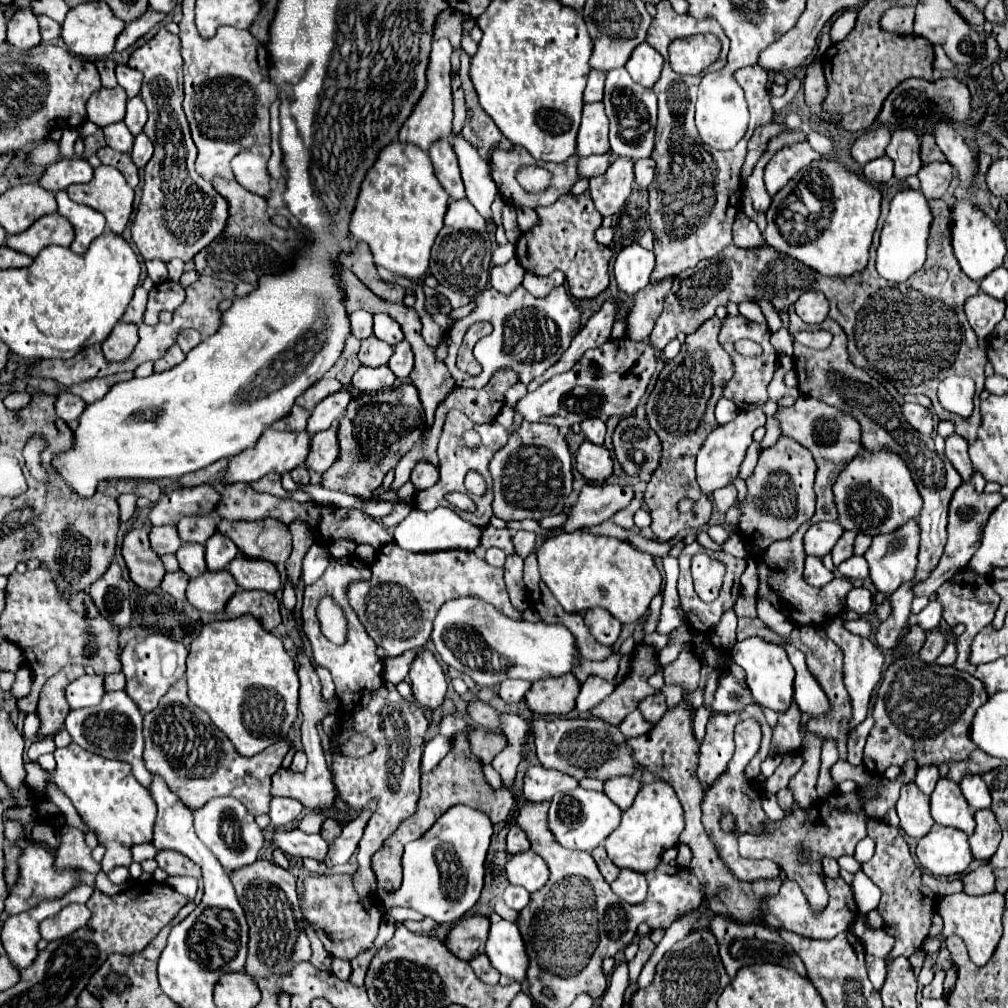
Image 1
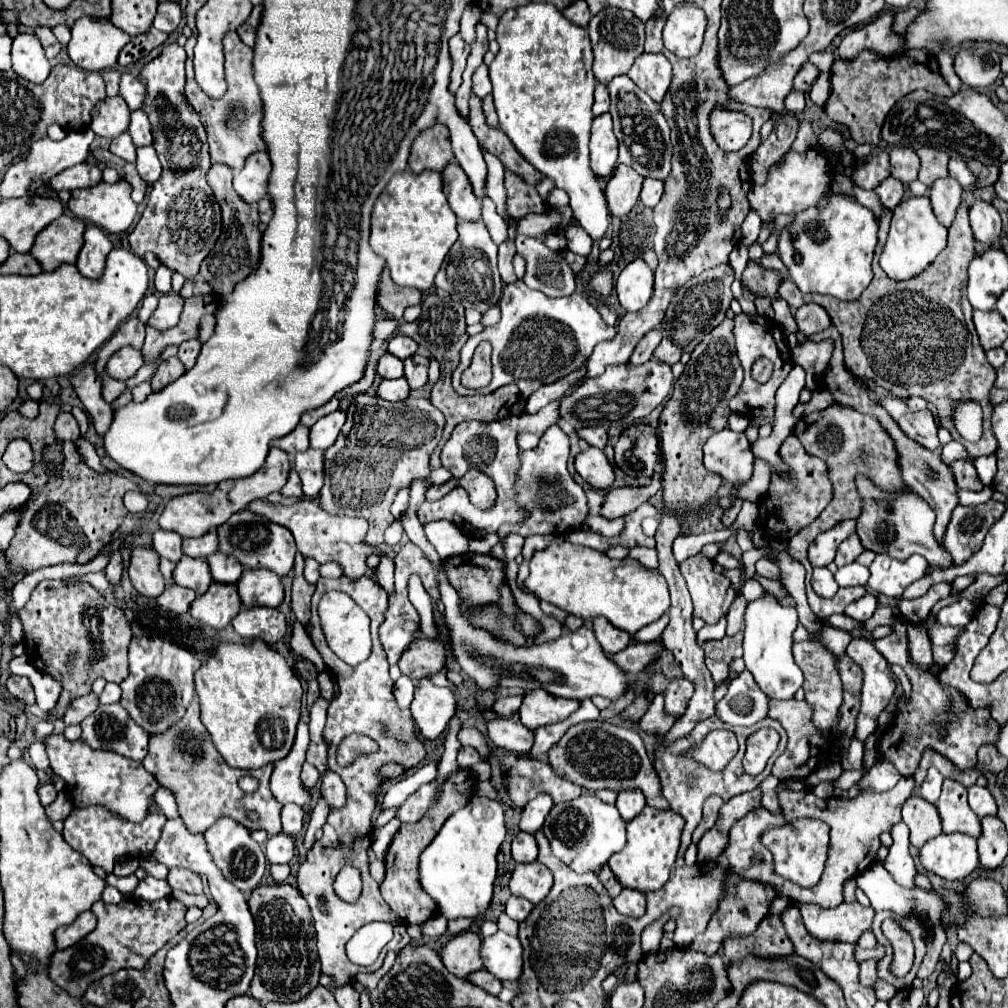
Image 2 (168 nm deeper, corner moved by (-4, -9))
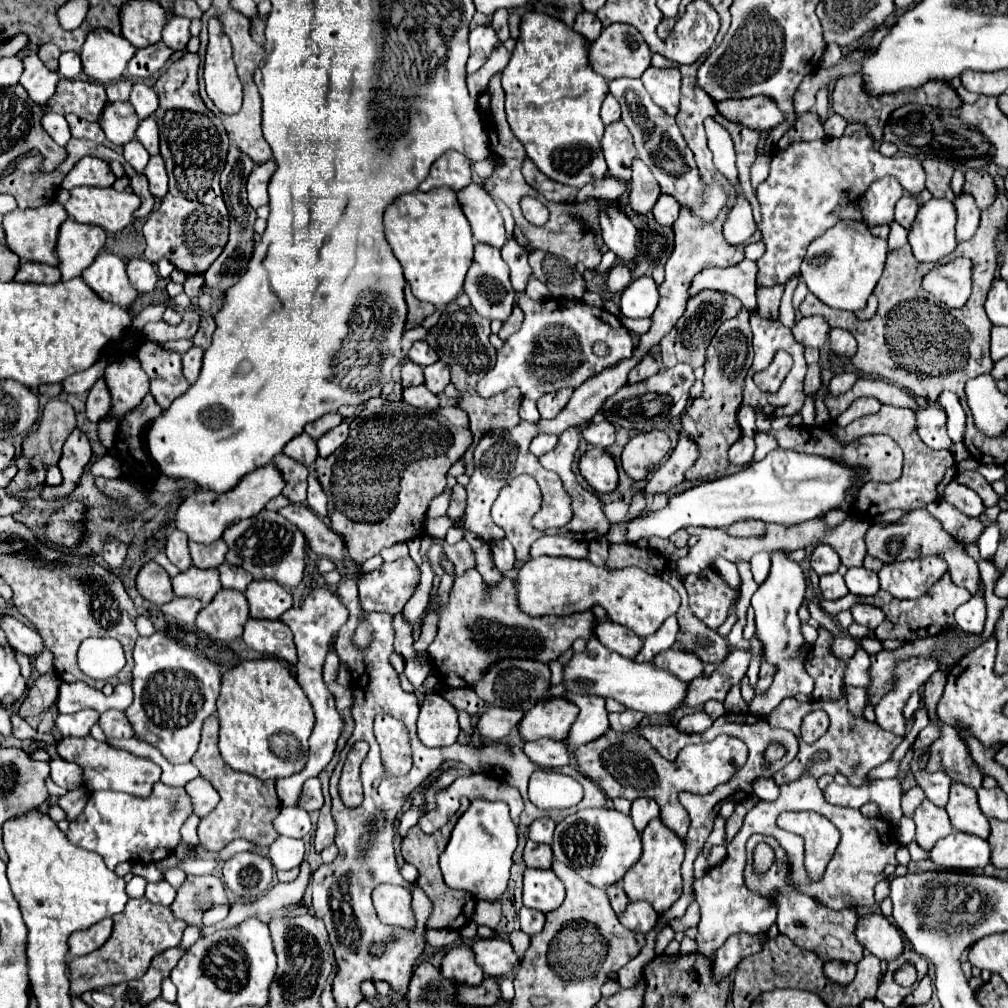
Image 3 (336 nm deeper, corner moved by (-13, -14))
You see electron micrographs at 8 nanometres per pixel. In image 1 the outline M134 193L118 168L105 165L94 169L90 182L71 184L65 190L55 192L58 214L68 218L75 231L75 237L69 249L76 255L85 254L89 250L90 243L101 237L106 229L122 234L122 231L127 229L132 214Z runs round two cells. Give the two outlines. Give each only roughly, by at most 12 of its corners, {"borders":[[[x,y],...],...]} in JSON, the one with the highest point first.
{"borders":[[[99,166],[71,184],[73,202],[101,212],[127,229],[135,192],[118,168]],[[66,189],[55,192],[58,214],[75,231],[69,249],[85,254],[105,233],[106,217],[70,200]]]}

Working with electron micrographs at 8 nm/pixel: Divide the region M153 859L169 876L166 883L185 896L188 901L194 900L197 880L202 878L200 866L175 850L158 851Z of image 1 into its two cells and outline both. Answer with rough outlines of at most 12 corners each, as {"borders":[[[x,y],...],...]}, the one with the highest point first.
{"borders":[[[175,850],[153,859],[167,876],[202,878],[200,866]],[[169,876],[166,883],[188,901],[194,900],[197,878]]]}

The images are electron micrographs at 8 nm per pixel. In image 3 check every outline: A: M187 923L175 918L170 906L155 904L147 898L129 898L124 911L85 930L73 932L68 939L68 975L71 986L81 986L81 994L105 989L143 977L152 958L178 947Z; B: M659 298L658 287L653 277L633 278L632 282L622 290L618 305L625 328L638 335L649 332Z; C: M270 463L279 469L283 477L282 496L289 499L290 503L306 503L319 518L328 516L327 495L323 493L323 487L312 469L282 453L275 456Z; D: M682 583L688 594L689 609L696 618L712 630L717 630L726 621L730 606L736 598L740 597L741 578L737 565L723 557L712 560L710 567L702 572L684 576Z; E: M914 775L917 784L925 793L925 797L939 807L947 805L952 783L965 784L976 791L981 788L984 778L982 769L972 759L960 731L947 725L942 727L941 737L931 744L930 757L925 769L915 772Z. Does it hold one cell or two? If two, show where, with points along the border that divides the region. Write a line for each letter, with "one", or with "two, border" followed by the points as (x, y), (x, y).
A: two, border (112, 917), (112, 930), (103, 945), (84, 955), (69, 958)
B: two, border (651, 317), (636, 318), (622, 318)
C: two, border (310, 470), (307, 476), (306, 502)
D: two, border (710, 566), (726, 583), (738, 590)
E: two, border (924, 770), (930, 772), (944, 771), (952, 782)

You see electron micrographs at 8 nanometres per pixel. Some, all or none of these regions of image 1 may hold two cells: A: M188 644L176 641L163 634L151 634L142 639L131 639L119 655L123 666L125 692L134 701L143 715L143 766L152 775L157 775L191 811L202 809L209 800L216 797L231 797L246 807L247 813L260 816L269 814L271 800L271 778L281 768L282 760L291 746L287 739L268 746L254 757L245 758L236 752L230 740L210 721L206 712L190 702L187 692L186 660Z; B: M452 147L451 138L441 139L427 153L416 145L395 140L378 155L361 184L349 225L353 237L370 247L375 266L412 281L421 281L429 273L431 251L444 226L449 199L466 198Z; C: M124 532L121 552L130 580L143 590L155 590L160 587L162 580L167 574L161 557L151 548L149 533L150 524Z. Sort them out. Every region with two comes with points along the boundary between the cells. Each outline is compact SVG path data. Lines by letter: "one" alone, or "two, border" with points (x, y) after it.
A: two, border (184, 677), (178, 680), (160, 698), (153, 709), (143, 715)
B: two, border (429, 153), (434, 175), (450, 198)
C: one

